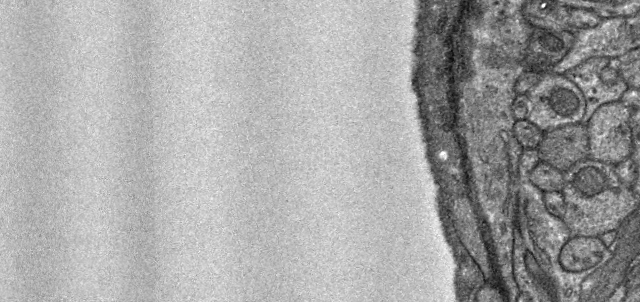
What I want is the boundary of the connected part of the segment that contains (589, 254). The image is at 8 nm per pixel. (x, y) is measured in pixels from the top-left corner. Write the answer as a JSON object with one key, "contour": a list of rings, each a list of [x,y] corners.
{"contour":[[[572,236],[561,250],[560,262],[566,270],[580,272],[598,264],[605,251],[599,237]]]}

